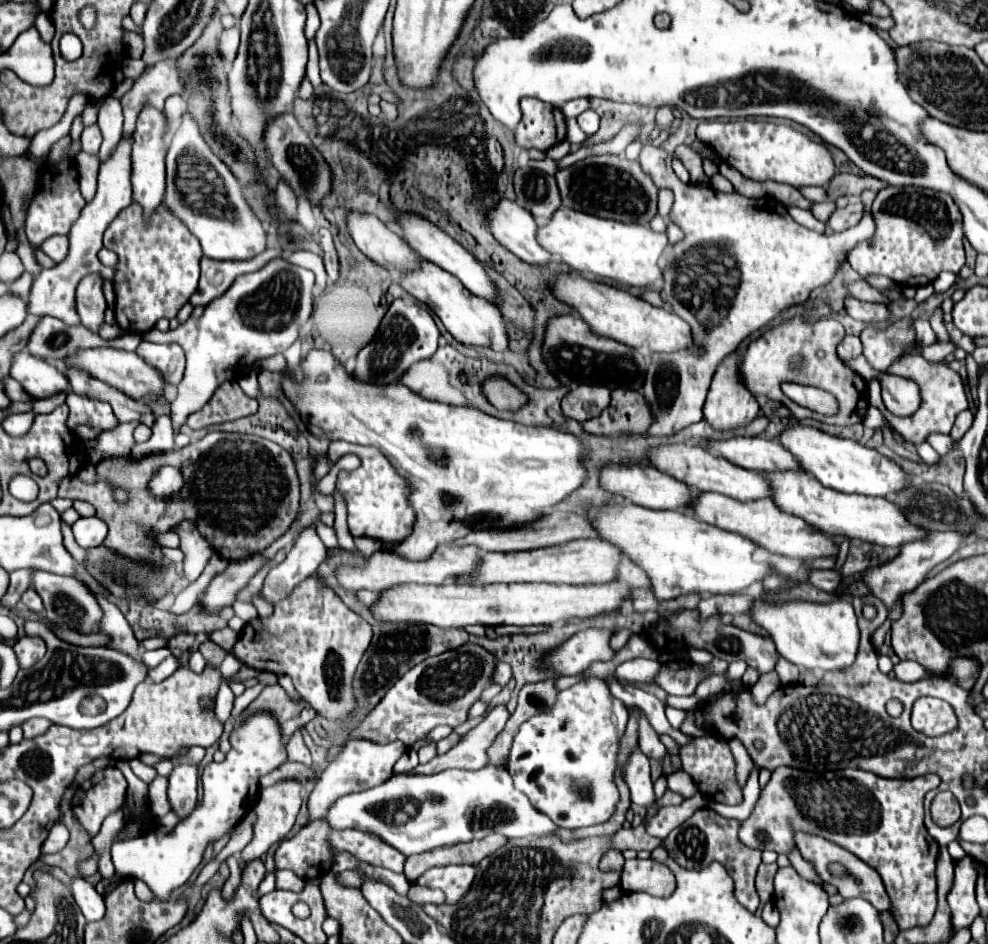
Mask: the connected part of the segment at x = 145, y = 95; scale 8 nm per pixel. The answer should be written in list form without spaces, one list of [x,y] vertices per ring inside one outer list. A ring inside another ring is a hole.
[[[176,60],[168,62],[156,62],[152,70],[146,70],[132,90],[128,90],[122,96],[122,108],[124,108],[124,130],[122,138],[128,138],[134,132],[136,116],[144,102],[150,102],[156,108],[164,108],[164,100],[172,94],[182,94],[184,82],[182,76],[178,76],[178,64]]]

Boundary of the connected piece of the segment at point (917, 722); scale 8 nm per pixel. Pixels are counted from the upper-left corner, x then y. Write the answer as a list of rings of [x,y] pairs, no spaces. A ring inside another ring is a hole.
[[[920,698],[912,708],[912,726],[926,736],[940,736],[956,730],[958,718],[948,702],[936,698]]]

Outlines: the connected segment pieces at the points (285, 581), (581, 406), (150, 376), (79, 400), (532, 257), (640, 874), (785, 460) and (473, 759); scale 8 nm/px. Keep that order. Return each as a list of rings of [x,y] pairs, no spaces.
[[[316,524],[302,530],[296,544],[288,552],[286,560],[272,568],[264,580],[262,594],[268,602],[278,602],[286,598],[300,580],[314,574],[316,568],[326,560],[328,552],[316,534]]]
[[[578,386],[570,390],[562,398],[562,412],[568,418],[574,418],[578,422],[586,422],[590,418],[596,418],[610,402],[610,390],[606,386]]]
[[[94,348],[94,350],[78,350],[76,356],[66,358],[64,364],[72,364],[78,368],[88,370],[94,378],[118,388],[120,392],[128,394],[134,400],[140,400],[144,396],[158,396],[162,398],[166,392],[168,382],[164,382],[162,372],[158,372],[154,366],[146,364],[144,358],[140,358],[136,352],[126,350],[114,350],[114,348]]]
[[[68,392],[66,404],[70,408],[70,416],[68,416],[70,430],[74,430],[76,424],[96,426],[100,430],[112,430],[114,426],[118,426],[108,402],[102,402],[96,398],[86,398],[84,394]]]
[[[502,200],[490,214],[490,232],[494,238],[508,248],[512,254],[516,254],[526,264],[544,266],[550,262],[550,254],[538,244],[536,232],[538,224],[534,216],[524,210],[520,204]]]
[[[626,860],[620,886],[626,892],[648,892],[652,896],[670,896],[676,880],[672,872],[654,860]]]
[[[732,438],[712,444],[712,452],[754,472],[804,472],[798,460],[778,442],[764,438]]]
[[[506,706],[490,710],[486,718],[468,734],[464,734],[454,748],[450,748],[442,756],[436,756],[428,764],[418,764],[412,774],[436,774],[448,768],[464,768],[464,770],[484,768],[488,764],[488,748],[492,746],[494,738],[502,732],[508,718],[510,714]]]

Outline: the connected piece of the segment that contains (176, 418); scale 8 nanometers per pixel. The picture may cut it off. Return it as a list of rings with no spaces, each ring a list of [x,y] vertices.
[[[276,258],[258,272],[238,276],[226,294],[214,298],[214,302],[204,308],[200,318],[190,316],[182,326],[170,332],[153,328],[144,334],[148,341],[176,342],[186,350],[186,372],[178,384],[178,396],[172,400],[174,434],[192,412],[210,400],[222,382],[234,380],[246,370],[246,354],[248,368],[252,368],[254,362],[284,352],[296,342],[298,326],[312,314],[312,284],[314,274],[310,270]]]

